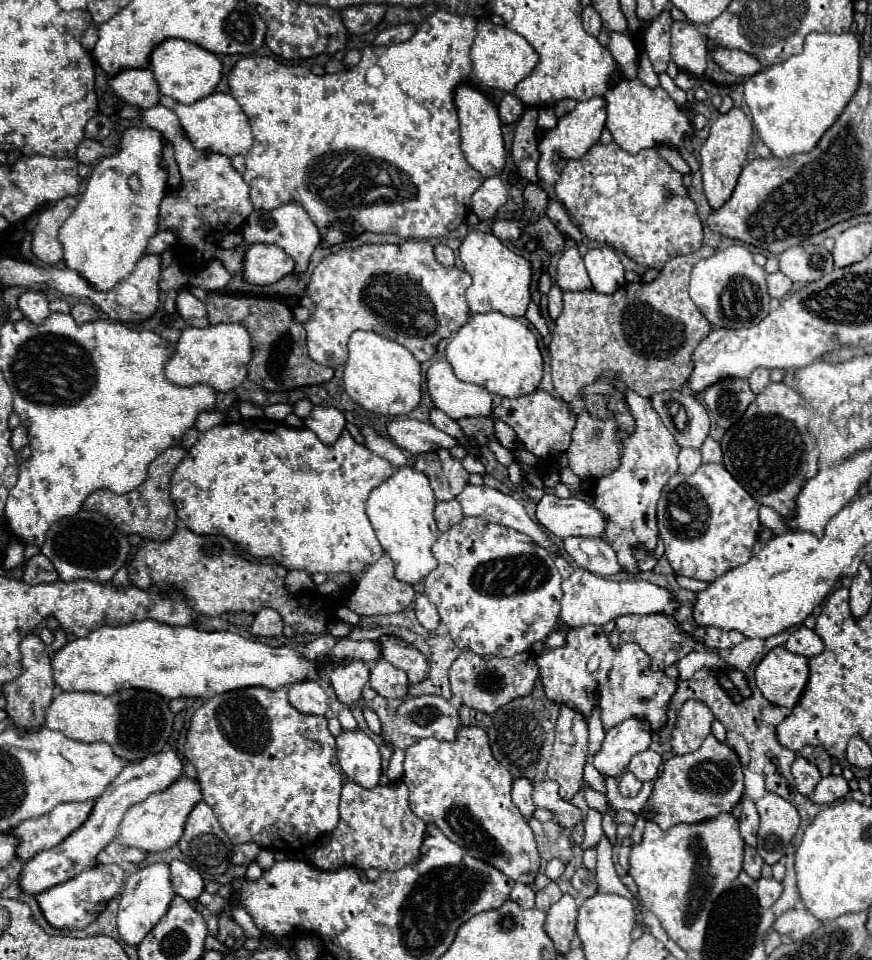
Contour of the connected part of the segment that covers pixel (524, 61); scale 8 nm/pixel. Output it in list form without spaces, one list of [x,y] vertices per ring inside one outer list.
[[[483,18],[477,22],[477,38],[471,46],[471,62],[475,81],[481,86],[513,92],[515,86],[531,74],[539,62],[539,56],[523,36],[505,26],[495,26],[491,20]]]

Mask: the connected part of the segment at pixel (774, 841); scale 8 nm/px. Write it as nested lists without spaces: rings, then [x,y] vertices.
[[[767,792],[757,802],[757,812],[761,818],[757,852],[767,864],[775,864],[799,828],[799,812],[791,802],[773,792]]]

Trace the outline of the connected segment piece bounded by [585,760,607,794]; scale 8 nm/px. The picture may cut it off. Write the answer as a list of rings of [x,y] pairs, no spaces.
[[[587,760],[587,764],[585,764],[585,782],[587,782],[593,790],[597,790],[597,792],[601,792],[601,794],[607,792],[607,790],[605,790],[605,778],[601,776],[601,772],[597,772],[597,768],[593,766],[591,760]]]

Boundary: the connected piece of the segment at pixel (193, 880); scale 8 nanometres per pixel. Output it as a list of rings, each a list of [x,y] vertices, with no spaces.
[[[181,860],[171,862],[171,884],[173,884],[175,894],[189,900],[189,902],[197,900],[203,892],[201,874]]]

